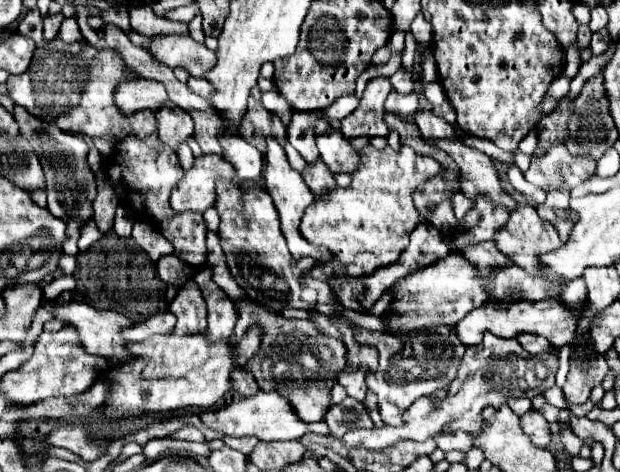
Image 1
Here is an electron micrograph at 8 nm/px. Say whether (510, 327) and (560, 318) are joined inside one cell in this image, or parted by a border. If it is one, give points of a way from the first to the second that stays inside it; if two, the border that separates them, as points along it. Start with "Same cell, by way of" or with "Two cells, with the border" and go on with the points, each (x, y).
Same cell, by way of (535, 318)

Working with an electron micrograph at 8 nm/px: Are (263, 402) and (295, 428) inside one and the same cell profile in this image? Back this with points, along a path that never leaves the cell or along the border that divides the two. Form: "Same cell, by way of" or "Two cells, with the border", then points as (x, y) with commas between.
Same cell, by way of (278, 415)

